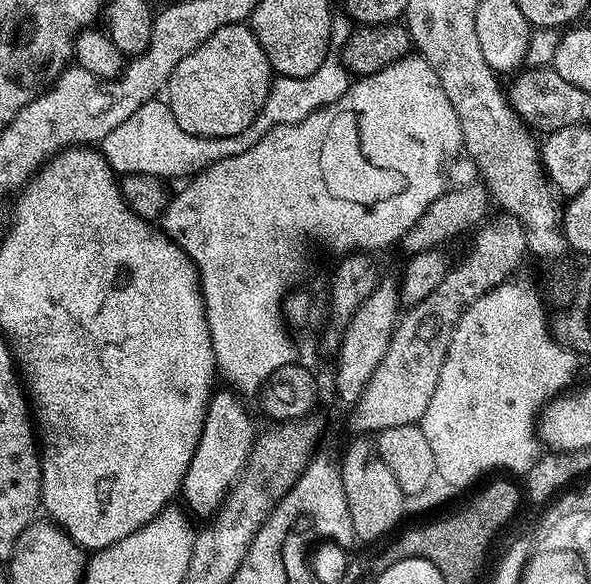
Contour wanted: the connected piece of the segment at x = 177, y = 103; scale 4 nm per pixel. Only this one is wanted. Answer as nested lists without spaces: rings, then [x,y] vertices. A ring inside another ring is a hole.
[[[238,22],[217,28],[205,44],[201,44],[177,68],[173,68],[173,76],[167,81],[165,91],[166,101],[169,103],[177,124],[185,132],[193,132],[202,138],[228,138],[237,136],[257,120],[257,114],[269,96],[269,88],[273,81],[273,71],[269,64],[269,56],[265,56],[265,48],[257,40],[250,25]]]

